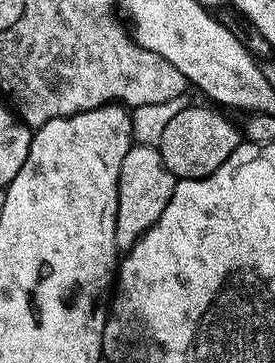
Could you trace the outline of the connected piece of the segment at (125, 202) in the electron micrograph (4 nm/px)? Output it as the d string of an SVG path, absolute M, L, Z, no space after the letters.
M131 145L118 174L116 241L119 252L129 251L137 239L146 235L156 221L160 221L160 213L164 213L175 190L176 178L162 163L158 148Z

